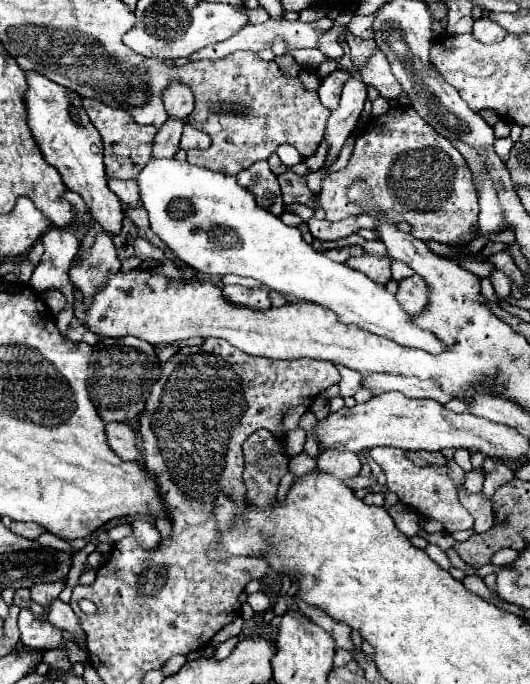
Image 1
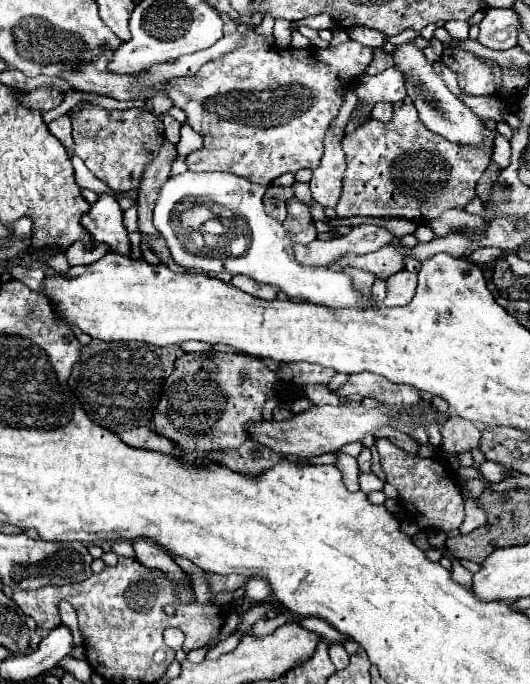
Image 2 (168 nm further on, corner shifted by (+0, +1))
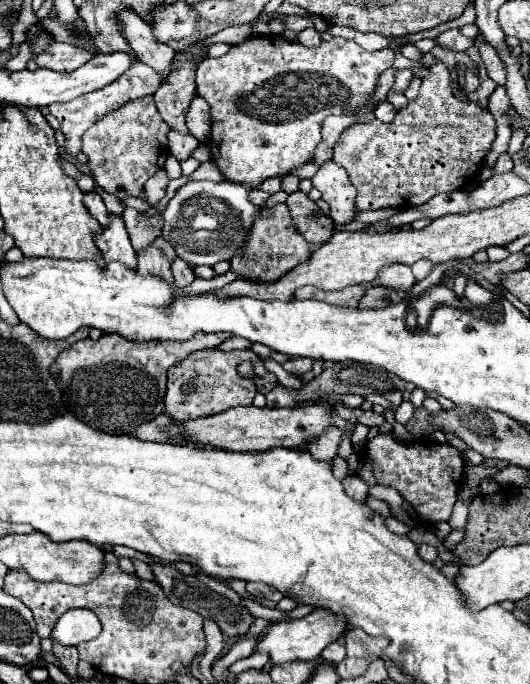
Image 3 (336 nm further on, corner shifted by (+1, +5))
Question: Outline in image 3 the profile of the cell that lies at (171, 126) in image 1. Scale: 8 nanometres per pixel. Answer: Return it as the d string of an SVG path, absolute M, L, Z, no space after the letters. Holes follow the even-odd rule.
M149 245L143 253L137 255L139 257L139 267L137 271L141 275L153 275L153 277L159 277L159 279L165 279L169 283L173 283L173 275L171 275L171 267L169 267L169 261L167 257L153 245Z

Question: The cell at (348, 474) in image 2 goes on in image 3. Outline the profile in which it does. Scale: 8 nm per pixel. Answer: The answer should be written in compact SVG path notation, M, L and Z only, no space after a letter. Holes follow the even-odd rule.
M347 477L347 479L343 479L343 487L345 487L345 493L351 499L355 499L359 503L367 501L367 489L369 489L369 485L365 481L361 481L359 477Z

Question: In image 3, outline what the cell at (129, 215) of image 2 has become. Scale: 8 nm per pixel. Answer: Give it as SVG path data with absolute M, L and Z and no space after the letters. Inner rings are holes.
M159 169L159 171L145 183L145 195L147 195L145 201L147 201L149 205L159 203L159 199L165 195L167 183L169 183L169 177L167 177L165 169Z

